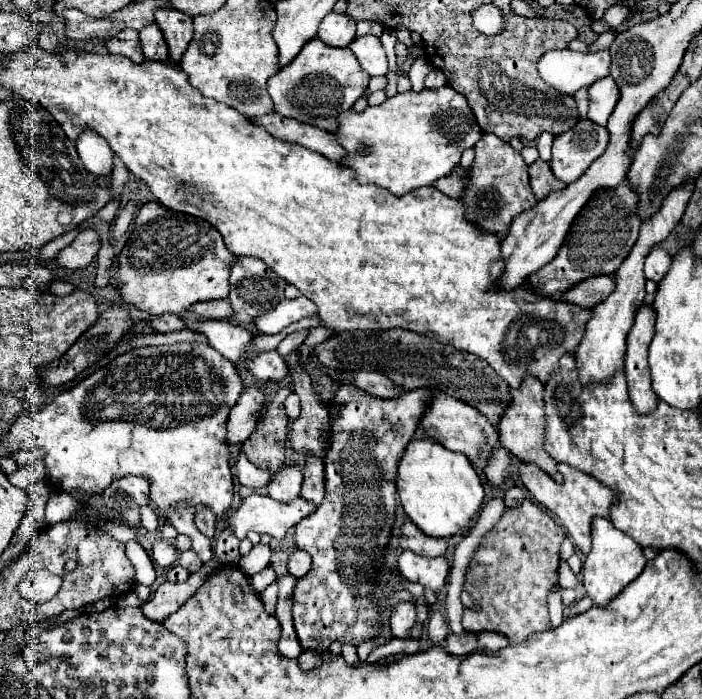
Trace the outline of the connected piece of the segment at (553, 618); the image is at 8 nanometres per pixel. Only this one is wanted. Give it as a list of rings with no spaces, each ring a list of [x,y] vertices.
[[[554,587],[552,595],[548,597],[548,609],[550,609],[550,627],[558,627],[564,621],[564,605],[560,601],[560,587]]]

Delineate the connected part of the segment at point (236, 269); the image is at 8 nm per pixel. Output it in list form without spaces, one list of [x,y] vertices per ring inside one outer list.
[[[238,257],[236,263],[230,267],[230,303],[234,309],[234,315],[230,321],[240,323],[240,325],[250,325],[252,319],[268,307],[274,307],[278,301],[284,299],[284,281],[276,279],[274,273],[262,263],[260,259],[254,257]]]

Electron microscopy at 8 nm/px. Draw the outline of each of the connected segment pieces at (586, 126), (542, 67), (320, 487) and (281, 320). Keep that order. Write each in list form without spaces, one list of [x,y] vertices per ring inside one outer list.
[[[582,119],[576,127],[572,127],[572,131],[558,135],[552,145],[550,161],[554,177],[564,183],[578,181],[592,161],[604,153],[608,137],[606,127],[600,127],[590,119]]]
[[[570,49],[548,51],[538,63],[540,77],[562,93],[574,95],[582,87],[610,75],[610,51],[578,53]]]
[[[304,455],[304,483],[300,495],[308,501],[320,503],[324,497],[324,461],[318,455]]]
[[[306,297],[284,299],[276,309],[260,313],[254,319],[254,327],[256,327],[256,331],[260,331],[264,335],[276,335],[282,329],[286,329],[290,323],[300,321],[314,313],[316,313],[316,305]]]

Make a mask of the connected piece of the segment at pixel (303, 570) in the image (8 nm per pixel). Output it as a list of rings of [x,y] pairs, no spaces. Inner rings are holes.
[[[294,551],[290,557],[292,557],[292,559],[288,561],[288,573],[294,575],[296,579],[300,579],[300,577],[306,575],[308,569],[310,569],[310,561],[306,563],[308,555],[306,555],[304,551]]]

